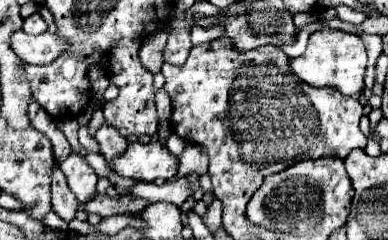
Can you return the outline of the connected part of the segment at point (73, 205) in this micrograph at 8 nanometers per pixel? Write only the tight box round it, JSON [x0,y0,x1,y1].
[51,166,79,224]

